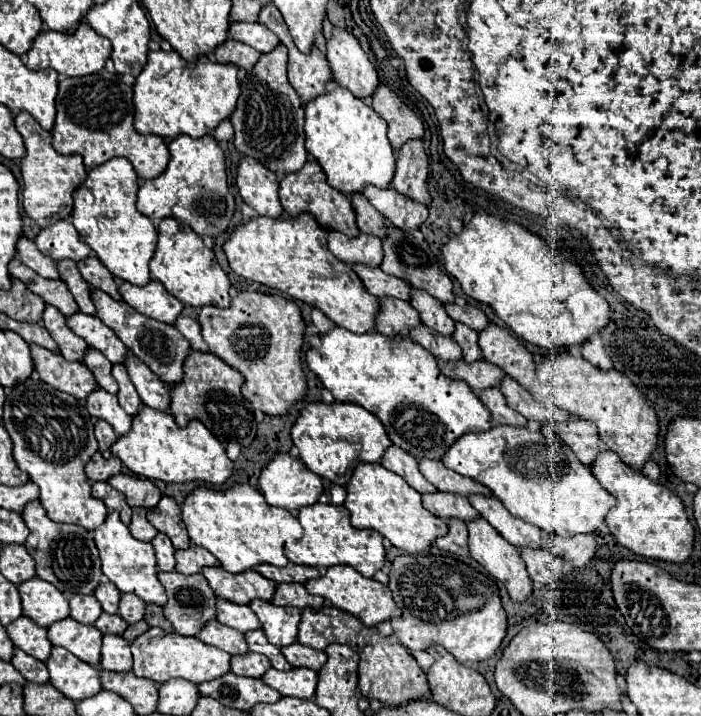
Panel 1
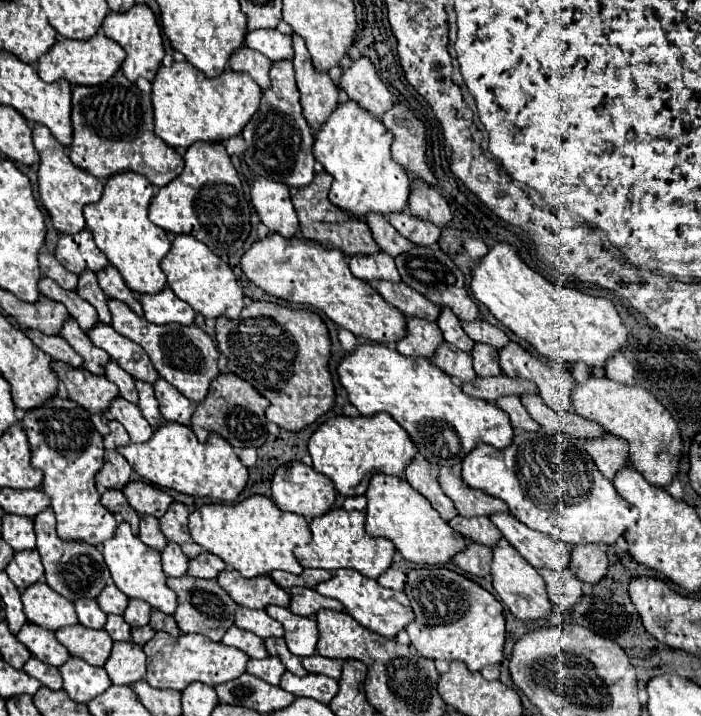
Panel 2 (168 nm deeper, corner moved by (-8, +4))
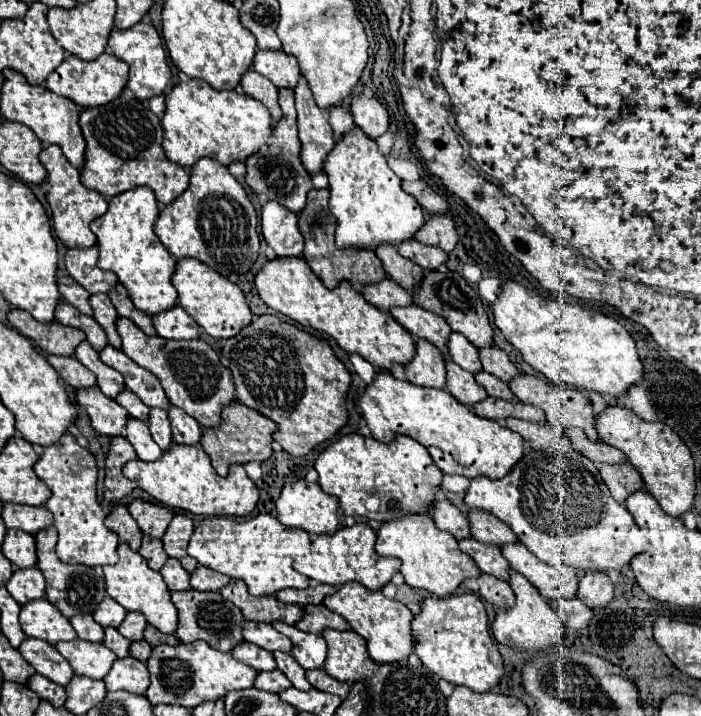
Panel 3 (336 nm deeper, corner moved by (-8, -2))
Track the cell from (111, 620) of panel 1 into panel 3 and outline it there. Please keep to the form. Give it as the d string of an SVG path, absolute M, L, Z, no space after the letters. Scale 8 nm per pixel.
M106 627L104 629L106 633L106 639L104 639L104 645L116 653L116 657L126 657L128 655L128 647L130 647L130 641L126 637L122 637L114 627Z

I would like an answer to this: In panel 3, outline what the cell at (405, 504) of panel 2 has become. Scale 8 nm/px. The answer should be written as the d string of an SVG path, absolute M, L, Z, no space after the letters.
M408 515L384 523L378 531L376 551L382 557L398 557L402 561L400 573L404 575L404 581L412 589L422 589L436 597L452 595L464 579L480 575L476 563L458 549L458 541L450 533L440 531L428 515Z

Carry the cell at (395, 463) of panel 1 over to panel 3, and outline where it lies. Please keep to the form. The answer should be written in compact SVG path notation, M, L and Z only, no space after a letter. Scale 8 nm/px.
M444 497L434 503L432 519L438 529L452 533L458 541L470 537L470 523L468 523L466 515L462 515L462 511L458 507L450 505Z

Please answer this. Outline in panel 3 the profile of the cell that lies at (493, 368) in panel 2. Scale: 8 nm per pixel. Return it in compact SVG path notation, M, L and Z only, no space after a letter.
M480 371L476 373L476 381L488 391L490 397L496 397L496 399L506 399L506 401L512 401L514 399L514 393L510 391L510 387L506 383L502 383L500 379L492 377L490 373L486 371Z

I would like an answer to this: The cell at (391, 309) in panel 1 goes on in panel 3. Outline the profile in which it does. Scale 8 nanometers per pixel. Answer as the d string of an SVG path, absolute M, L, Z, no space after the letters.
M418 339L416 343L416 357L406 367L408 381L420 387L432 387L432 389L446 389L446 365L442 361L442 355L438 349L424 339Z

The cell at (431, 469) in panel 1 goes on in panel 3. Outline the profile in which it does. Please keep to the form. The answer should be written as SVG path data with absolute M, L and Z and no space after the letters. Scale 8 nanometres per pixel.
M470 511L468 521L472 527L472 537L480 543L496 547L516 543L516 535L510 531L510 527L506 527L506 523L486 511Z

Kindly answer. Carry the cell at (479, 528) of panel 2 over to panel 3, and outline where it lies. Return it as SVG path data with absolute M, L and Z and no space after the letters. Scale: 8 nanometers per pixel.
M462 539L460 549L474 559L474 563L480 567L482 573L494 575L506 583L510 581L510 565L506 563L506 559L498 547L478 543L476 539Z

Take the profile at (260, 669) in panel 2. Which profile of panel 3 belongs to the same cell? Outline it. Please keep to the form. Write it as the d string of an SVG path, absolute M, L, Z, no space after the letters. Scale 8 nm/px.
M268 671L268 673L258 673L254 687L262 689L262 691L270 691L270 693L280 693L284 689L288 689L292 683L286 679L286 675L282 675L282 671Z

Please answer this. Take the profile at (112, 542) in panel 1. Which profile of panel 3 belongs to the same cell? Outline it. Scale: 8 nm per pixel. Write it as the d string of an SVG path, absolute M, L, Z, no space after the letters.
M120 543L118 547L118 563L116 565L106 565L104 567L104 577L106 577L106 591L108 595L120 603L126 611L138 611L146 617L150 625L154 625L162 633L176 633L178 625L178 613L174 603L170 601L170 591L158 571L152 571L144 557L136 551L130 551L126 543Z

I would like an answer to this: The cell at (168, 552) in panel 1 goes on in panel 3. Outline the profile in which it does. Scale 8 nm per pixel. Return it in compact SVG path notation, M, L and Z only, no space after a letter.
M168 559L160 573L170 591L186 591L190 587L190 575L184 571L184 567L180 567L178 559Z

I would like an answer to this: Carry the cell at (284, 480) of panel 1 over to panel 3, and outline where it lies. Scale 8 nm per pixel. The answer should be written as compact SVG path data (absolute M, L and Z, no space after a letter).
M304 479L288 483L276 501L276 509L278 521L286 527L298 527L314 535L332 535L338 529L338 499L324 493L318 483L308 483Z

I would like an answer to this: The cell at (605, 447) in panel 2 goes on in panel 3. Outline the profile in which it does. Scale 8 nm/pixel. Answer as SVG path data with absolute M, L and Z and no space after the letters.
M622 463L622 465L602 465L600 467L600 475L602 475L604 483L608 485L612 497L618 503L624 503L632 493L644 489L642 477L638 475L638 471L630 463Z

